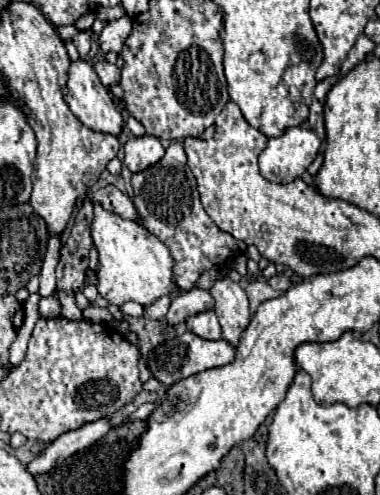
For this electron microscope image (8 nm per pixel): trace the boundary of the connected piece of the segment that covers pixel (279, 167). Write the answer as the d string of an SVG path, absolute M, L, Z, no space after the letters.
M286 129L282 137L268 139L268 147L258 157L260 173L272 183L292 183L316 159L320 145L320 137L310 129Z

